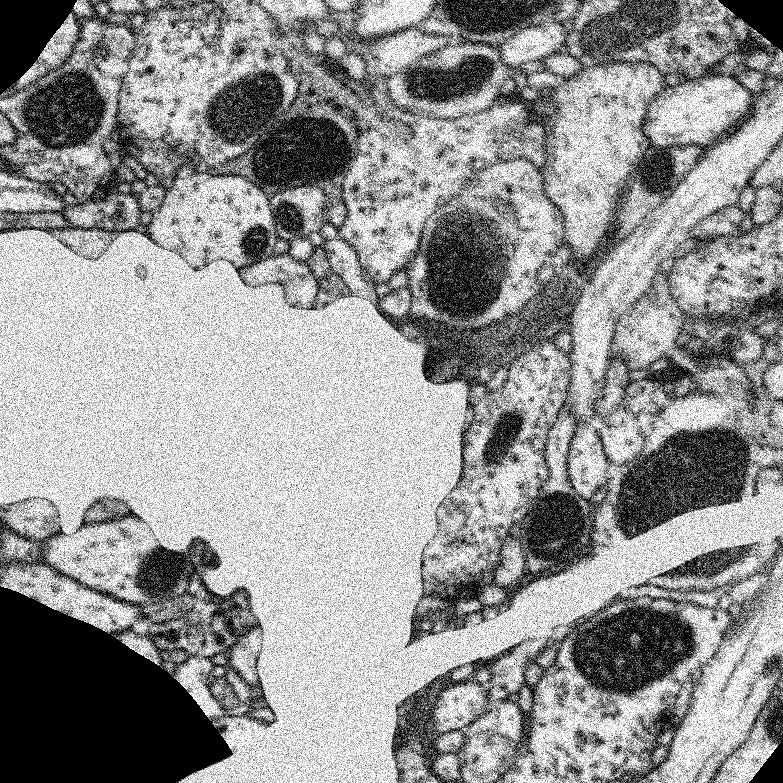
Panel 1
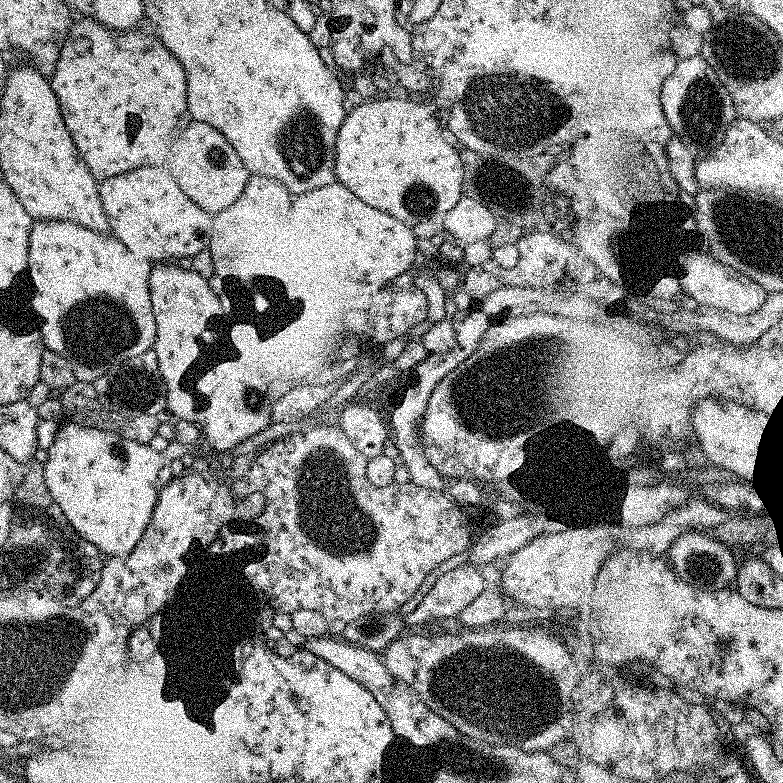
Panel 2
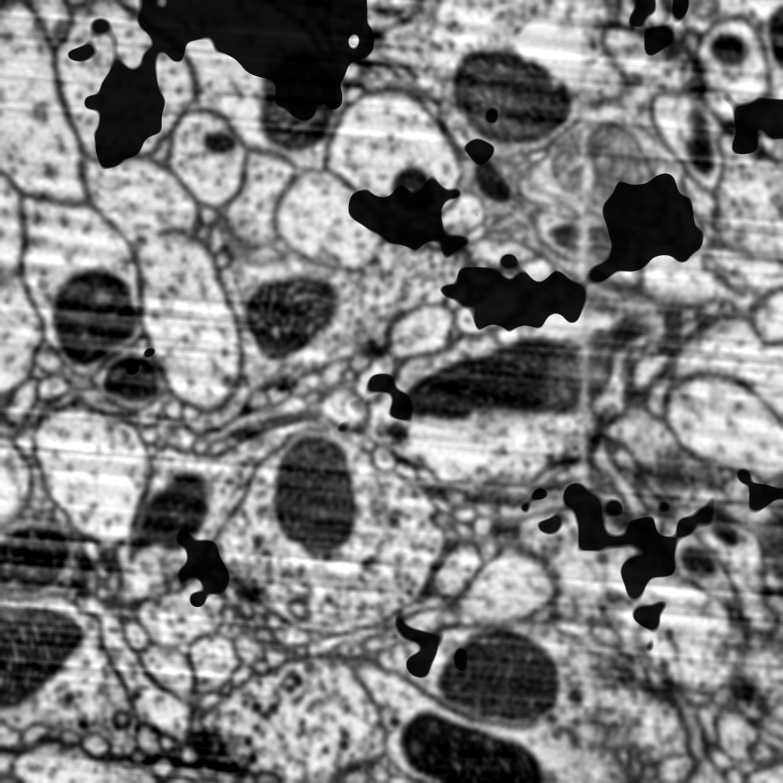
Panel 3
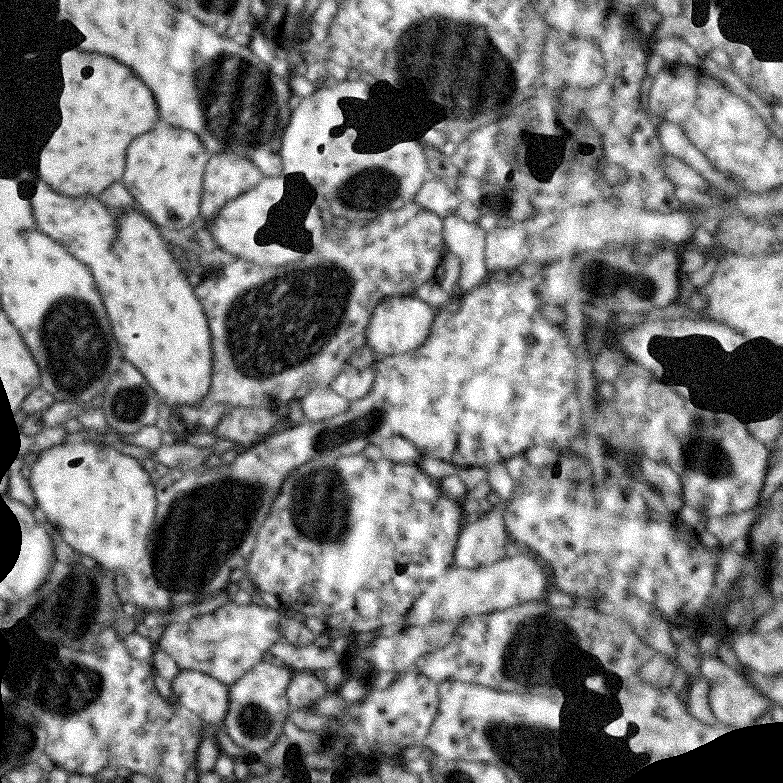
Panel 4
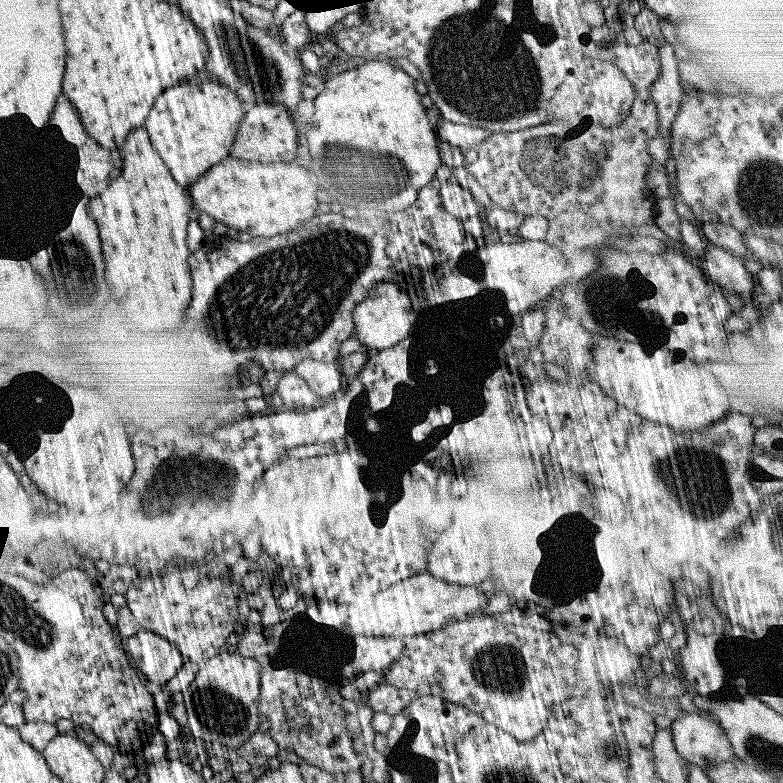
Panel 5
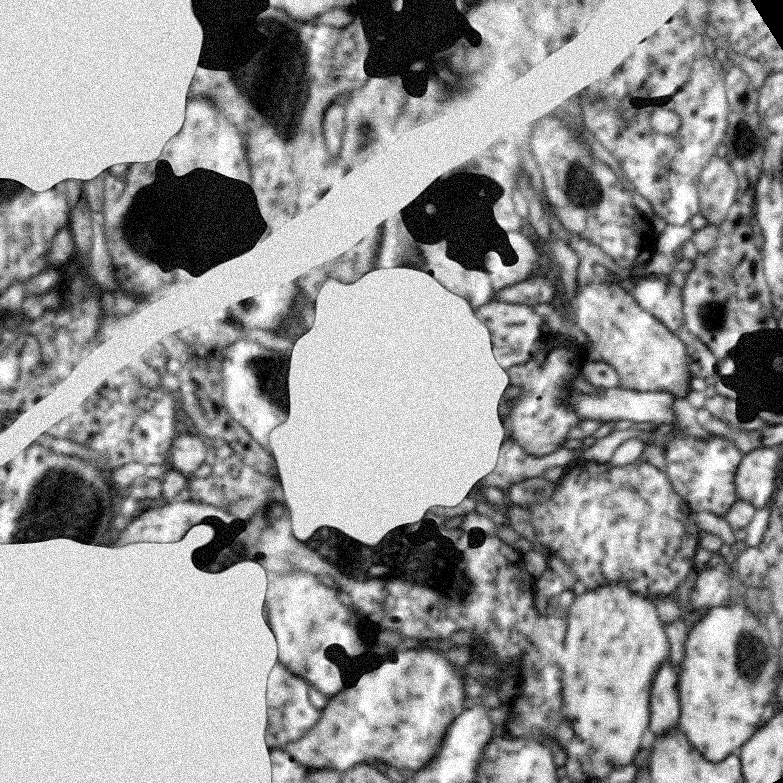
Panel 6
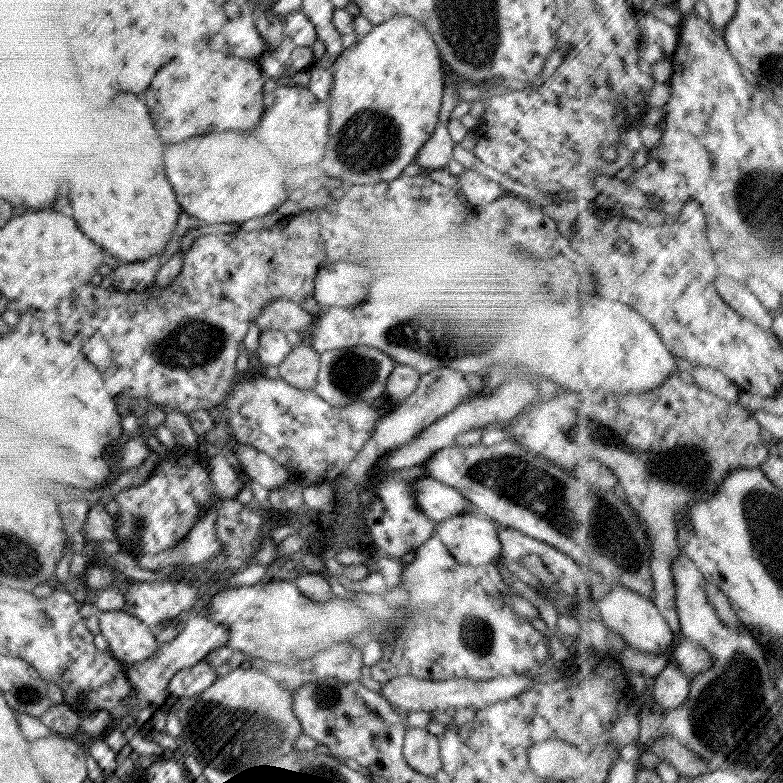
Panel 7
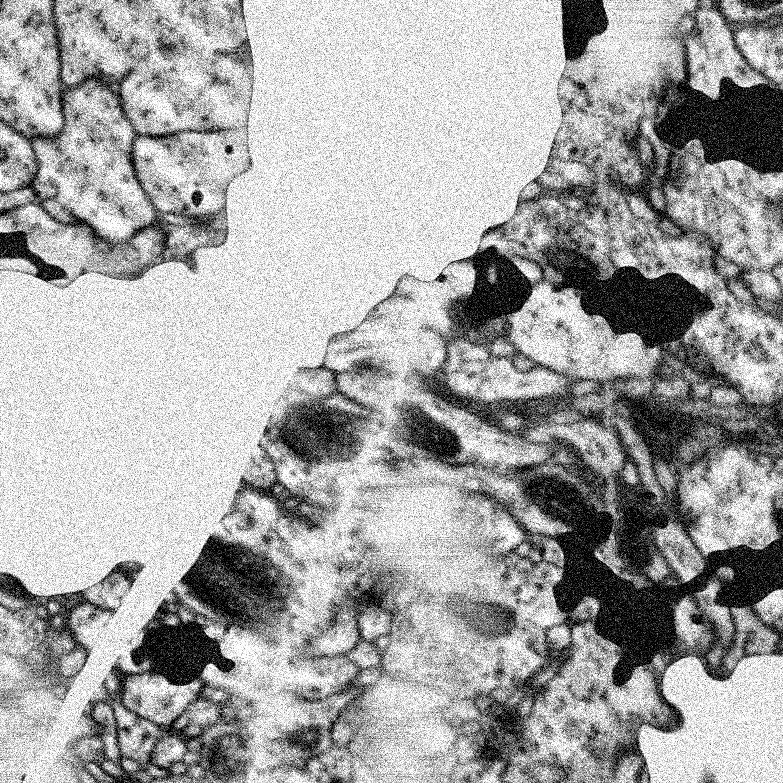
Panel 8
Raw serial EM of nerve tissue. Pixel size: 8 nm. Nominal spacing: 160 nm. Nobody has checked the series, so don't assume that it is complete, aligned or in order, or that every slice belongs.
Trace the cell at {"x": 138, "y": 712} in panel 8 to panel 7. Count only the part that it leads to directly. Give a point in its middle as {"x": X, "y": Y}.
{"x": 151, "y": 679}

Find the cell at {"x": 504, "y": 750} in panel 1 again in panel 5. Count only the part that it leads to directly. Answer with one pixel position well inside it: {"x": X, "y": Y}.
{"x": 155, "y": 659}

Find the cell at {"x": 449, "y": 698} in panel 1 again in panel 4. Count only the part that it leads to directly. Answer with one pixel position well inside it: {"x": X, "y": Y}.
{"x": 258, "y": 705}

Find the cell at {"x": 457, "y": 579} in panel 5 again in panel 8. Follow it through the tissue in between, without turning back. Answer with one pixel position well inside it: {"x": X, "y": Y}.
{"x": 484, "y": 524}

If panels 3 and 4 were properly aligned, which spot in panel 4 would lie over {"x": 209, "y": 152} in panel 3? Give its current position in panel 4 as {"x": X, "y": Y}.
{"x": 175, "y": 183}

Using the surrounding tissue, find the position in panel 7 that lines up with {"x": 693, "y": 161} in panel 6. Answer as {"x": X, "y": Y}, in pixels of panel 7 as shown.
{"x": 452, "y": 760}

